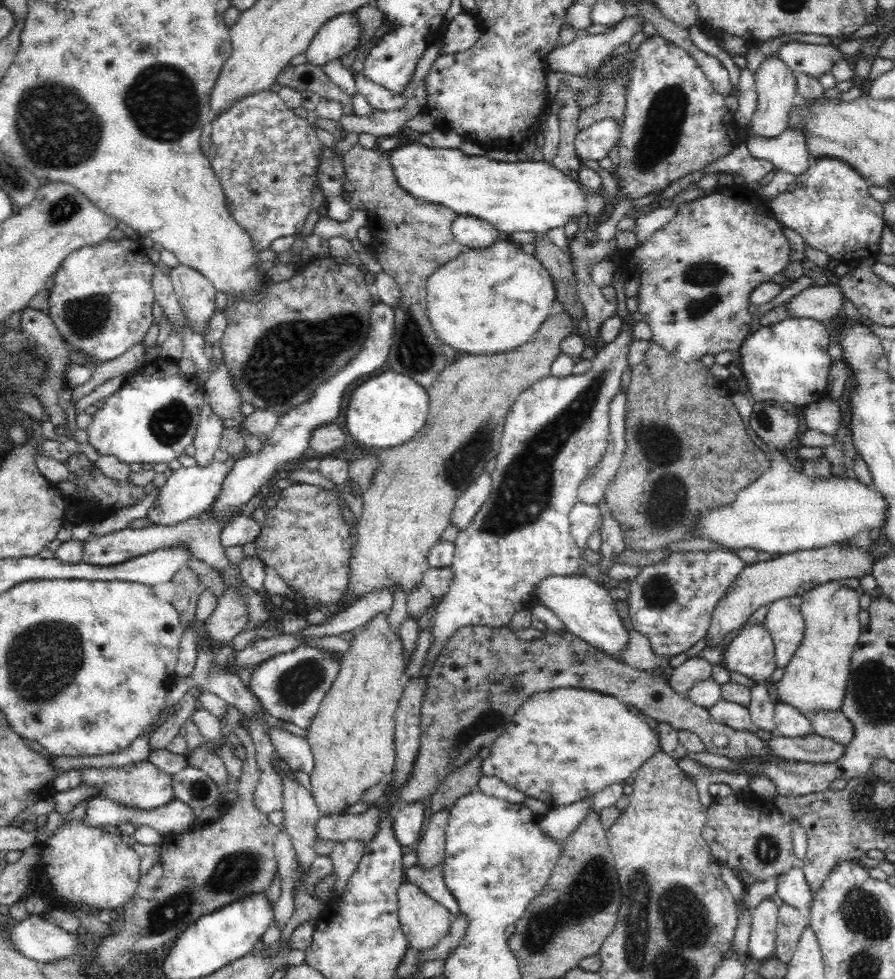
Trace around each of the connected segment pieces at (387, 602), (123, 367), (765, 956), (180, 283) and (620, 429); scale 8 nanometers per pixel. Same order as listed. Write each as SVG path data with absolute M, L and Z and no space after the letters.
M376 588L372 594L366 594L364 598L356 600L346 608L346 612L340 612L336 616L330 616L330 620L324 626L308 626L300 634L306 636L340 636L344 632L356 632L364 624L372 620L378 612L390 614L394 608L396 592L394 588Z
M144 344L142 346L136 346L136 348L130 348L126 354L122 354L120 358L116 360L110 360L110 362L104 362L100 368L94 368L92 372L92 378L88 384L84 386L76 386L72 390L72 402L78 404L80 398L88 396L90 392L94 392L100 384L104 384L106 380L114 378L114 376L124 376L132 370L140 370L142 366L146 364L146 352L144 352Z
M774 896L762 898L762 902L752 910L752 930L750 930L750 958L754 962L766 962L776 952L778 940L778 908Z
M178 264L176 268L168 270L168 276L174 284L178 302L182 304L182 310L188 322L192 324L192 330L202 336L210 316L216 316L214 296L218 290L198 270L188 268L184 264Z
M620 388L608 404L608 450L602 456L600 464L578 486L578 500L584 504L600 504L608 490L608 484L614 482L622 458L626 452L626 416L628 416L628 390Z

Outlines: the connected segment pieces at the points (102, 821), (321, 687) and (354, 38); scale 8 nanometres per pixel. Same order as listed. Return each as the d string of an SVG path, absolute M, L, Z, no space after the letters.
M98 796L98 798L92 798L88 802L88 810L86 810L86 816L80 820L80 826L88 826L88 828L98 828L98 830L106 830L108 826L112 828L120 828L122 824L132 824L136 828L142 828L142 826L148 826L156 832L160 832L162 836L166 834L184 834L188 832L188 828L192 826L192 822L196 822L196 816L194 816L194 810L190 806L186 806L184 802L178 802L178 800L172 800L160 808L152 808L152 810L140 810L140 808L130 808L130 806L124 806L116 800L110 800L106 796Z
M298 646L294 650L282 652L274 658L262 660L254 666L252 676L248 680L250 692L262 702L266 712L284 724L292 724L296 728L308 730L312 718L316 718L320 704L328 696L330 688L334 686L340 674L342 660L332 656L328 650L312 646Z
M352 12L330 18L314 36L310 48L306 50L308 64L324 66L334 58L348 54L358 44L358 36L360 26L358 18L352 16Z

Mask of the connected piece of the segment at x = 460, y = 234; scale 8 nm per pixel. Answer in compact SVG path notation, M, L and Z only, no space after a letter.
M456 216L452 232L456 236L456 244L466 246L468 250L488 248L498 242L500 236L500 230L496 230L488 220L478 220L474 216Z

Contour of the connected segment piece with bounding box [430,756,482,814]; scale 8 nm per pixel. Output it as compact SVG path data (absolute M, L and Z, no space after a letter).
M476 756L464 768L458 768L456 772L452 772L436 788L432 802L430 802L430 812L438 814L438 812L444 812L444 810L450 810L460 796L466 796L470 792L478 792L480 790L478 780L482 776L480 768L482 768L482 760Z

